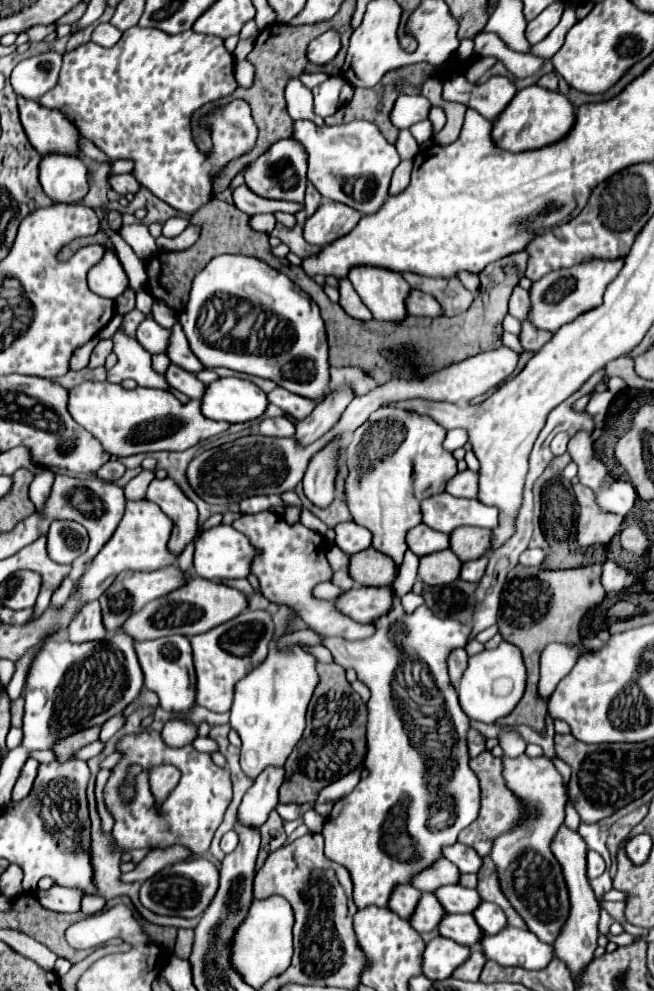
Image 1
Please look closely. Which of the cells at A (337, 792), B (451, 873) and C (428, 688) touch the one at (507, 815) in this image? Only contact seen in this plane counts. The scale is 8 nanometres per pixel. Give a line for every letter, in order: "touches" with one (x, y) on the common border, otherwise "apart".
A: apart
B: apart
C: touches (479, 798)

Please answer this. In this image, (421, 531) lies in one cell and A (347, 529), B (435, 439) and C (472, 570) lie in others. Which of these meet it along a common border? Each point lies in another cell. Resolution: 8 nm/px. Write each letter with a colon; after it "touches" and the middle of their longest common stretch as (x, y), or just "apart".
A: apart
B: touches (407, 533)
C: apart

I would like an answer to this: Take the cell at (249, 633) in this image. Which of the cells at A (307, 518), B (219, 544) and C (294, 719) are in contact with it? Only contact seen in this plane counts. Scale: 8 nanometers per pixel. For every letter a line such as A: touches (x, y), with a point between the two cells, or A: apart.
A: apart
B: apart
C: touches (247, 674)

